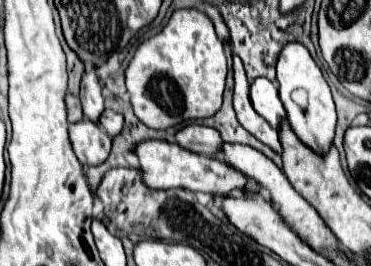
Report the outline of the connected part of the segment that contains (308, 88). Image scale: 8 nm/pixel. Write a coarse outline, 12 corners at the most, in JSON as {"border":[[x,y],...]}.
{"border":[[303,44],[283,46],[279,96],[291,128],[319,154],[337,114],[329,84]]}

